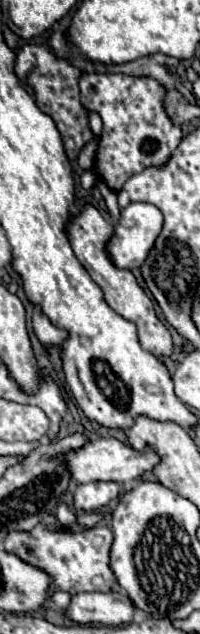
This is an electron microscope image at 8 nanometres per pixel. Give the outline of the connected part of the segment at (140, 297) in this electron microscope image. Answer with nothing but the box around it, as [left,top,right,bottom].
[68,205,172,357]

